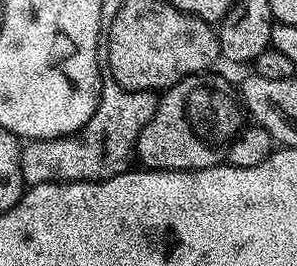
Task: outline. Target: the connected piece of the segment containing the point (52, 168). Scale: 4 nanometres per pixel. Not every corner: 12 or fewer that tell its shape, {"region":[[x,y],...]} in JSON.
{"region":[[103,75],[80,131],[26,140],[30,186],[107,180],[127,171],[153,92]]}

